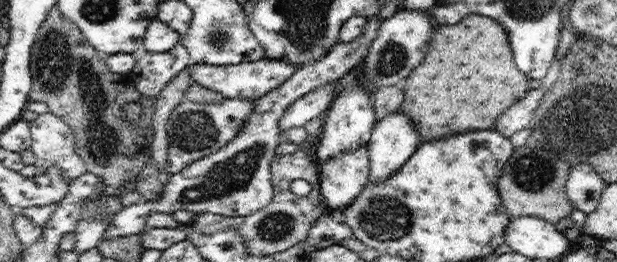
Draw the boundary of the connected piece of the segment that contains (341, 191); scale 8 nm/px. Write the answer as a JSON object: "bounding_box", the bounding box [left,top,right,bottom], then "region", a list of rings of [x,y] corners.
{"bounding_box":[319,144,370,216],"region":[[[368,144],[351,151],[339,152],[320,164],[319,181],[327,211],[335,216],[363,191],[370,180]]]}

